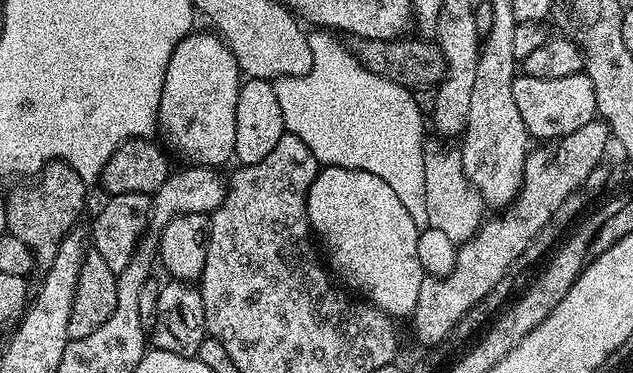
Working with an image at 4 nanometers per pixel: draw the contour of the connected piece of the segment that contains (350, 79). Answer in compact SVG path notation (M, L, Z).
M315 31L310 34L311 43L311 66L307 73L302 73L300 77L276 77L273 84L277 91L277 103L281 103L281 115L283 116L283 128L301 139L305 143L305 147L309 147L309 151L313 151L313 155L319 160L320 166L337 165L346 169L360 169L361 171L369 171L369 175L377 175L381 179L385 179L385 183L389 183L389 187L393 187L397 199L401 199L401 203L405 206L405 211L409 211L409 216L413 218L413 223L420 231L428 228L429 223L429 207L425 207L425 144L423 145L423 121L425 114L418 109L417 103L414 101L414 92L406 85L398 85L389 79L385 79L381 75L366 69L359 58L355 56L350 48L347 49L338 41L340 38L331 31Z

